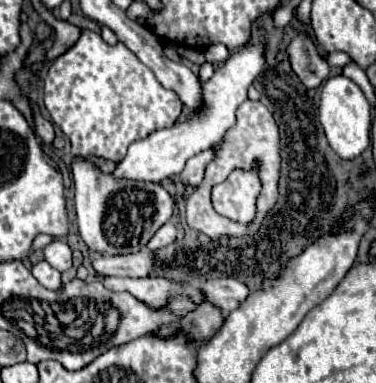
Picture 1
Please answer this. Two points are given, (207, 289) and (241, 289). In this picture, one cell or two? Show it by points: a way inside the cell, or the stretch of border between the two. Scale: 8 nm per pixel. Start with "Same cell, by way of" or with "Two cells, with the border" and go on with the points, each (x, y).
Same cell, by way of (237, 293)

